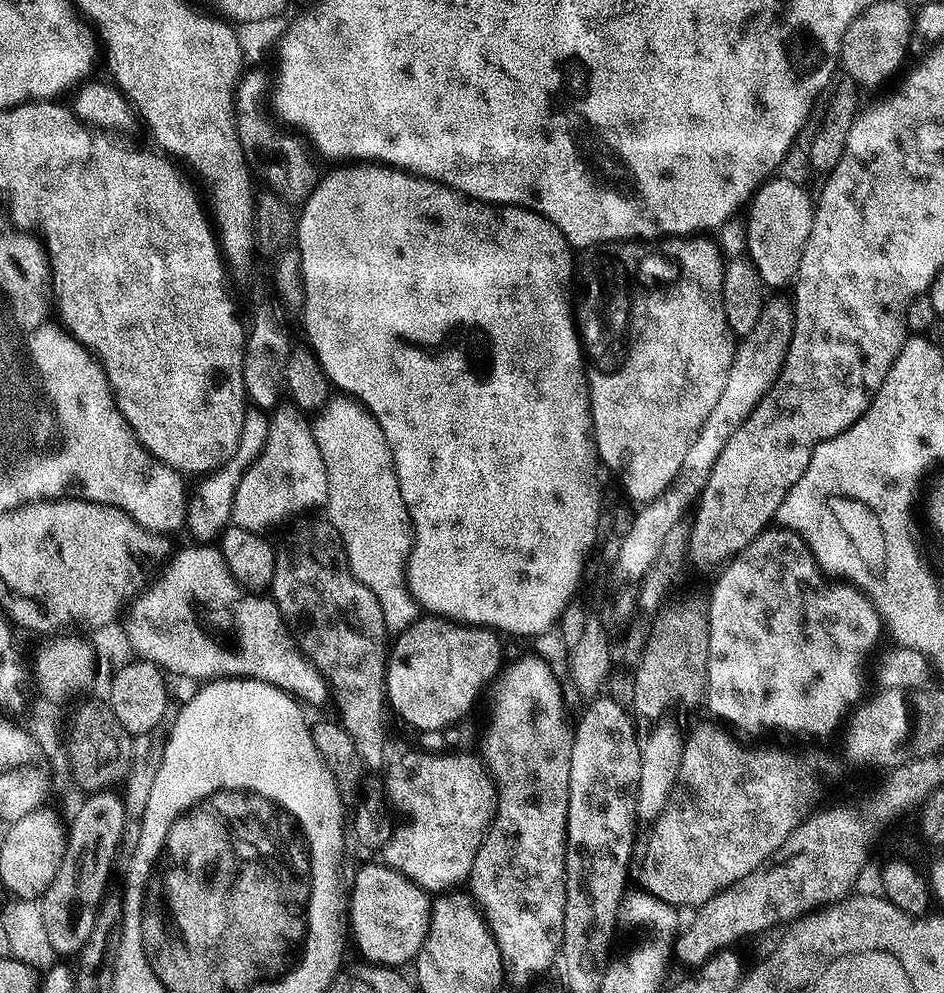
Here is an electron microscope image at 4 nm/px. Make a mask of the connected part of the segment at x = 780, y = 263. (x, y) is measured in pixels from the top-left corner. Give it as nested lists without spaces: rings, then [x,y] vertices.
[[[769,178],[757,188],[747,205],[746,242],[748,243],[747,259],[758,270],[765,289],[784,288],[793,283],[798,270],[798,262],[802,258],[802,250],[806,246],[806,238],[810,238],[812,225],[813,197],[803,183],[791,178],[776,180]]]

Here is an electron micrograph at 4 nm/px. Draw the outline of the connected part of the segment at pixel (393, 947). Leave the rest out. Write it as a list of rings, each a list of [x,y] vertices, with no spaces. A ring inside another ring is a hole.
[[[383,862],[361,863],[356,870],[346,900],[351,943],[356,943],[361,958],[369,965],[394,969],[399,969],[400,964],[411,965],[426,938],[432,909],[429,893]]]

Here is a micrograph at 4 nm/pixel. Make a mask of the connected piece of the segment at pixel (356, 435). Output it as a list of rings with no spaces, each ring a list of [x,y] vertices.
[[[351,398],[340,399],[344,400],[329,399],[326,411],[314,422],[317,446],[325,462],[326,476],[329,478],[326,516],[341,536],[350,570],[356,575],[358,582],[366,586],[378,600],[387,631],[399,634],[405,632],[418,619],[418,605],[408,588],[408,559],[414,545],[412,519],[406,510],[406,502],[402,502],[396,463],[386,442],[386,434],[382,434],[382,426],[378,426],[376,419],[363,404]]]

